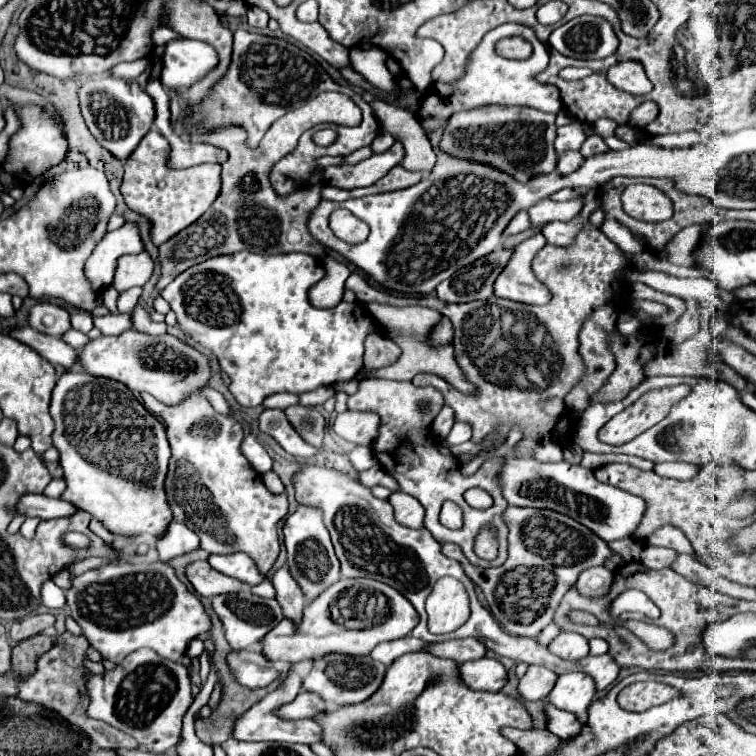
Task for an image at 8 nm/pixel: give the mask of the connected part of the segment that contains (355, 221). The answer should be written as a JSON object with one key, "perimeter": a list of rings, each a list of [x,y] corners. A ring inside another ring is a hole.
{"perimeter":[[[345,209],[335,210],[330,215],[329,225],[333,233],[347,243],[361,243],[369,235],[369,227],[365,225],[365,222]]]}

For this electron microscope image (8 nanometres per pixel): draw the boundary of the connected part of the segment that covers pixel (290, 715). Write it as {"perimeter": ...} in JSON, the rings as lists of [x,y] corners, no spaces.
{"perimeter":[[[301,691],[299,697],[295,697],[291,703],[281,705],[275,711],[275,715],[281,719],[313,719],[317,713],[325,709],[327,709],[327,703],[317,693]]]}

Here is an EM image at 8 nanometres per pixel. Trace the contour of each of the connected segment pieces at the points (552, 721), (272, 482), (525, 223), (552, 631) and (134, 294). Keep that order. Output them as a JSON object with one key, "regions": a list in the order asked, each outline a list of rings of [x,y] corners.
{"regions":[[[[545,701],[545,717],[547,717],[547,729],[561,739],[567,739],[581,730],[582,725],[577,723],[573,713],[561,711],[553,707],[553,703],[549,701]]],[[[267,471],[265,475],[263,475],[263,483],[271,489],[271,491],[275,491],[275,493],[281,493],[285,487],[283,487],[283,481],[279,479],[279,475],[275,473],[275,471]]],[[[521,211],[521,215],[517,215],[513,219],[513,223],[509,223],[509,227],[505,229],[505,235],[513,235],[513,233],[521,233],[521,231],[527,231],[531,225],[529,225],[529,213],[527,211]]],[[[549,623],[549,625],[547,625],[547,627],[545,627],[537,637],[535,637],[535,641],[537,641],[539,645],[545,645],[545,647],[547,647],[547,645],[555,639],[557,633],[559,633],[559,627],[557,627],[555,623]]],[[[133,287],[120,293],[117,299],[117,308],[120,313],[131,313],[142,293],[141,287]]]]}

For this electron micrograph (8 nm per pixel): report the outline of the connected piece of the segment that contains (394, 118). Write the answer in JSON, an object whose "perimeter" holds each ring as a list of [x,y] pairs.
{"perimeter":[[[373,99],[369,105],[373,109],[373,115],[377,117],[381,131],[391,133],[397,141],[403,143],[405,157],[401,165],[405,169],[423,171],[427,175],[435,165],[435,155],[429,139],[425,137],[425,131],[415,121],[415,115],[411,111],[397,111],[395,107],[389,107],[379,99]]]}

